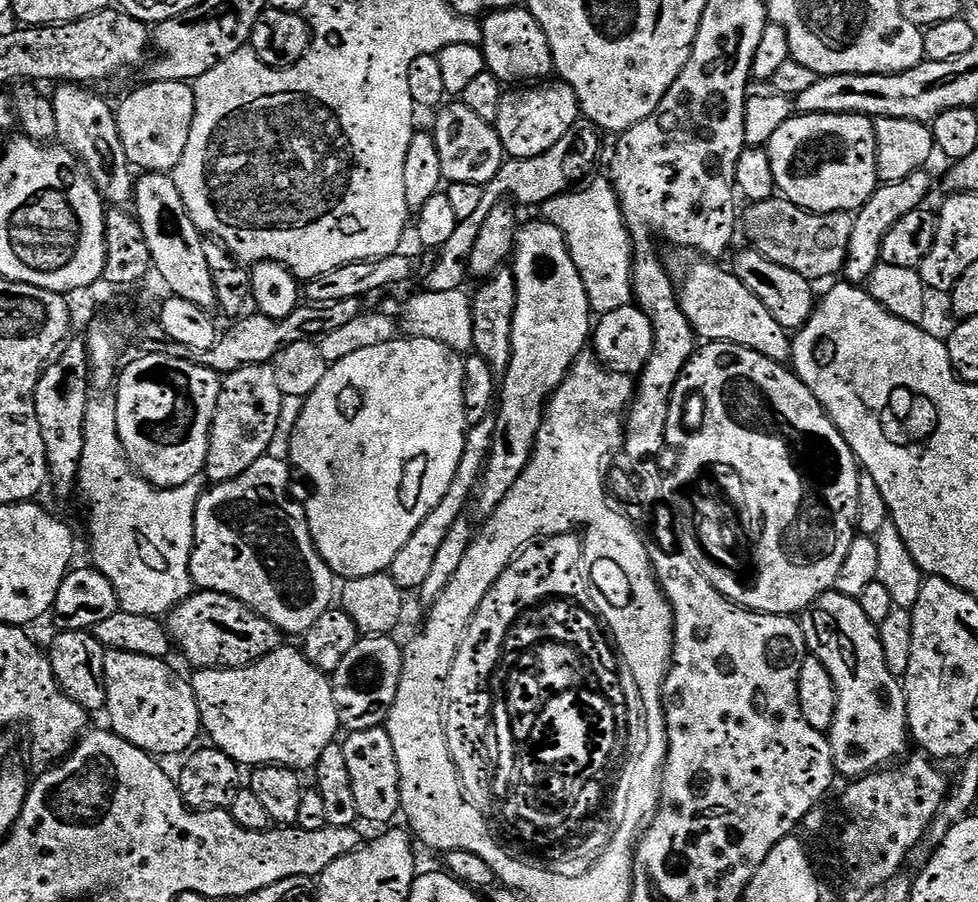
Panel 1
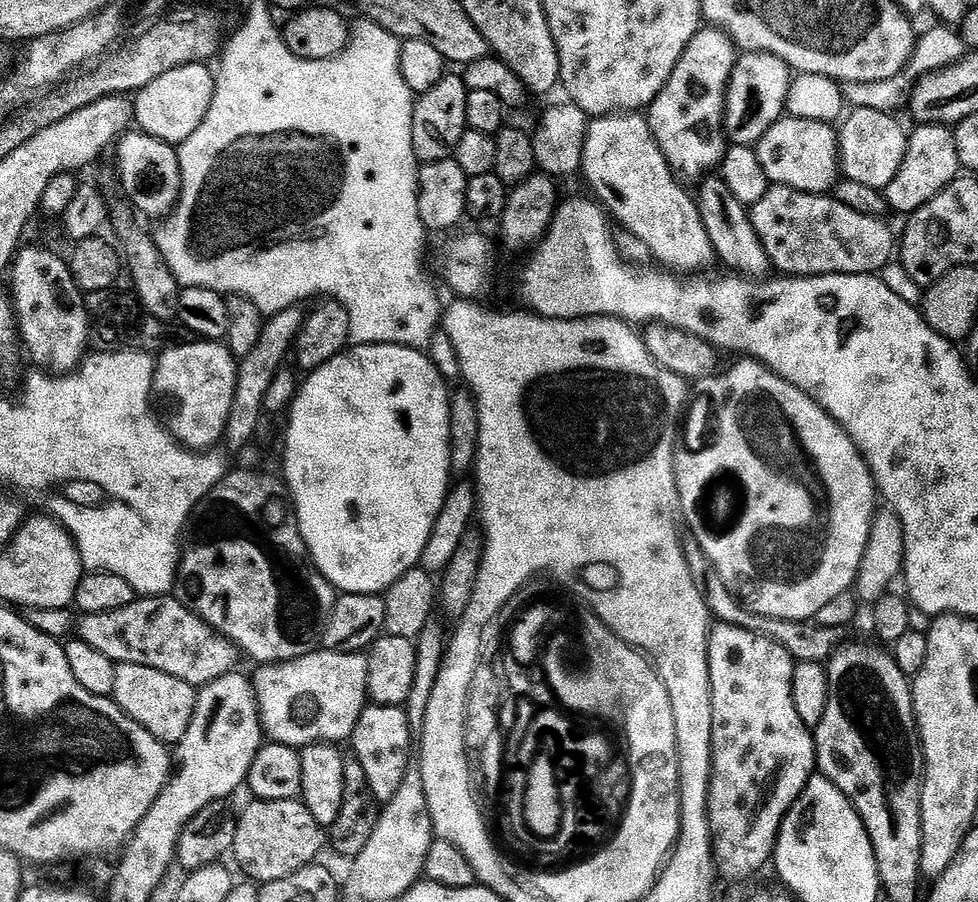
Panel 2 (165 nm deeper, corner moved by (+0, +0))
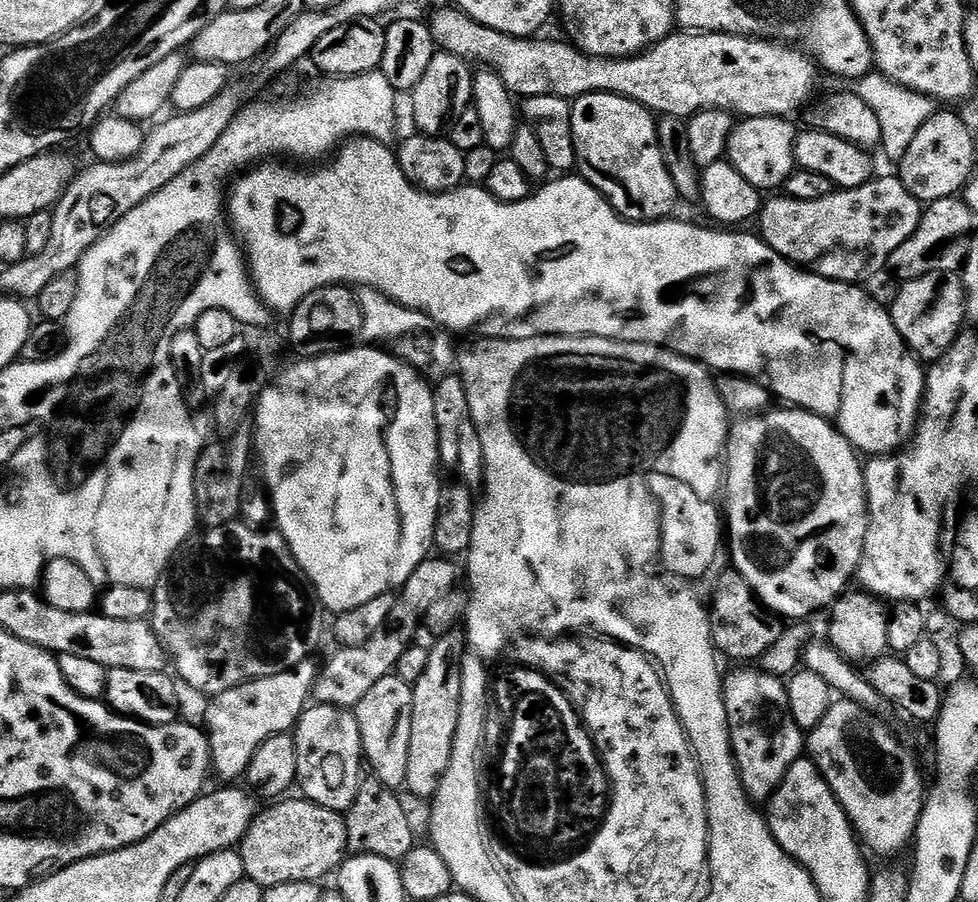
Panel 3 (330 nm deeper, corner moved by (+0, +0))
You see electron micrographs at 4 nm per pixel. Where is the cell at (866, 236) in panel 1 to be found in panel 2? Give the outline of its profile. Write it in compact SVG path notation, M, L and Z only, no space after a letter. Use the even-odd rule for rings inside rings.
M920 124L917 127L917 132L914 131L908 137L908 149L906 150L906 158L902 158L902 166L898 166L898 174L894 174L894 182L890 182L890 186L886 186L882 189L882 196L888 199L888 204L896 212L904 212L903 214L911 214L919 210L919 208L926 202L930 202L930 198L937 196L940 191L947 186L950 182L954 182L961 175L962 169L960 167L960 159L958 158L958 152L956 150L956 139L954 137L954 132L951 127L945 126L943 124Z

